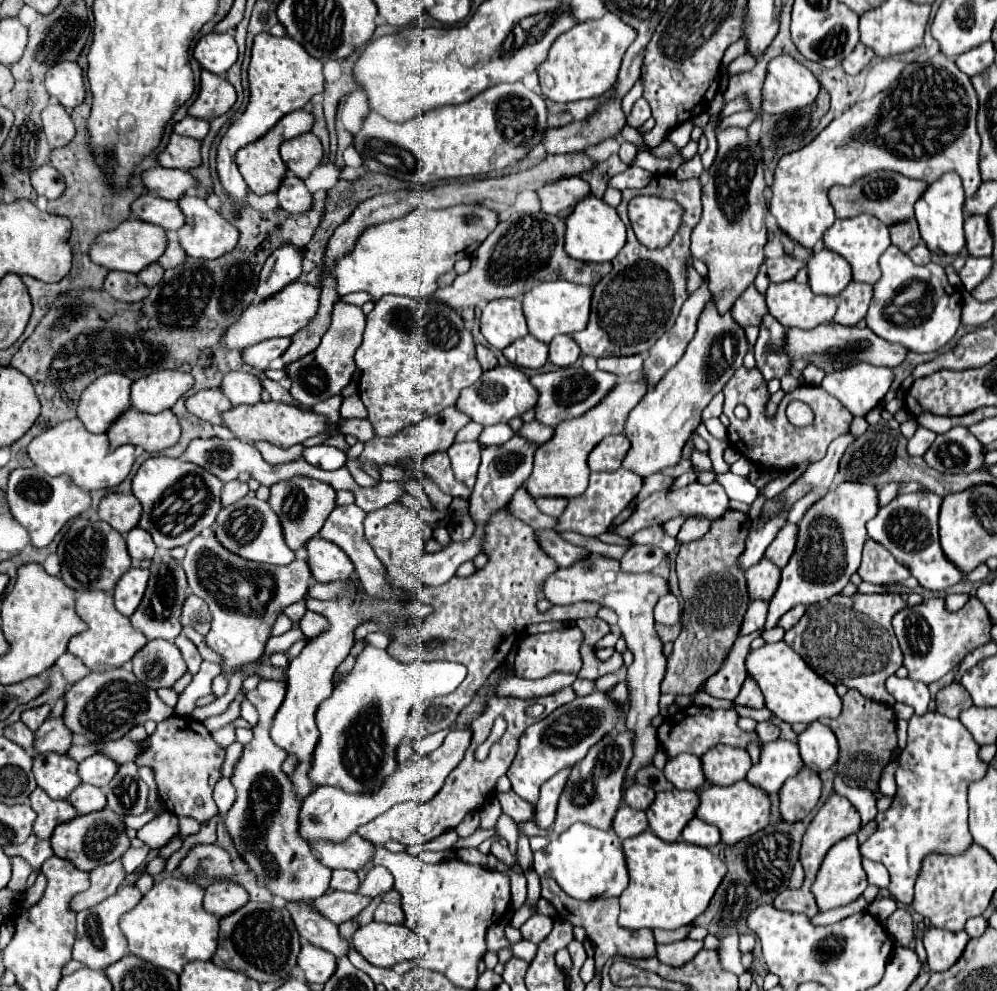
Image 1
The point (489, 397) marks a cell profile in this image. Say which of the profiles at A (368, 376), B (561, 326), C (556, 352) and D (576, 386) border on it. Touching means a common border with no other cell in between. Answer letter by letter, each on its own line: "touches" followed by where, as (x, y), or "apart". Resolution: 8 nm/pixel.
A: touches (467, 387)
B: apart
C: apart
D: touches (535, 390)

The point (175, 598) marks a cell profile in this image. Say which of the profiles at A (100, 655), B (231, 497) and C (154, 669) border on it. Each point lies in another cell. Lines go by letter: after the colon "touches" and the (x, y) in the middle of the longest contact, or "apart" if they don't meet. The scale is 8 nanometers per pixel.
A: touches (133, 627)
B: apart
C: touches (161, 638)

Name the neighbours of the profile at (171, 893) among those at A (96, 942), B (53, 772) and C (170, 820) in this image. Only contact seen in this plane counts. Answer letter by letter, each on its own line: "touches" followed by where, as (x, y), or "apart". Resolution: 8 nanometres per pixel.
A: touches (121, 927)
B: apart
C: apart

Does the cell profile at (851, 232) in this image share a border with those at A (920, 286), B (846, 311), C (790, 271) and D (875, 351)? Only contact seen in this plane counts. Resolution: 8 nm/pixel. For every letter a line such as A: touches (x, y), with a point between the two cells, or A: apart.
A: touches (879, 265)
B: touches (863, 282)
C: apart
D: apart

